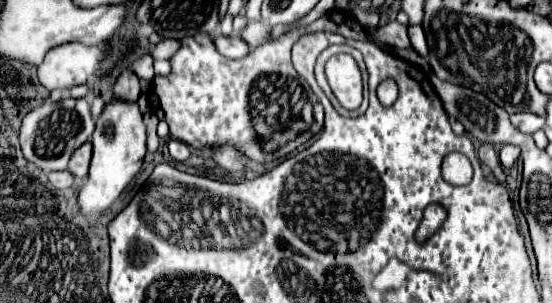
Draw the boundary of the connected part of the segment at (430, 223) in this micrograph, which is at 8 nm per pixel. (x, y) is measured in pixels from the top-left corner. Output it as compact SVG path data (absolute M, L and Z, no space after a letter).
M430 204L430 208L426 208L422 224L416 232L418 236L418 244L424 244L426 236L434 234L434 230L438 230L442 226L442 220L446 220L446 210L440 204Z

